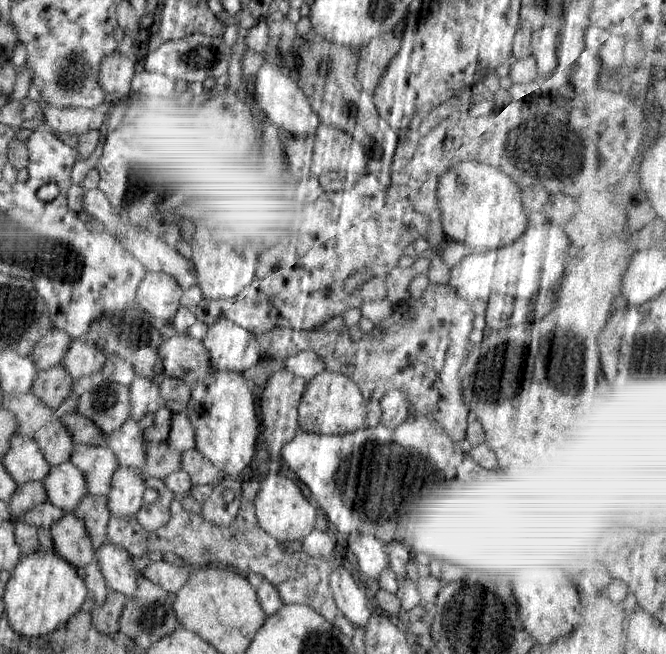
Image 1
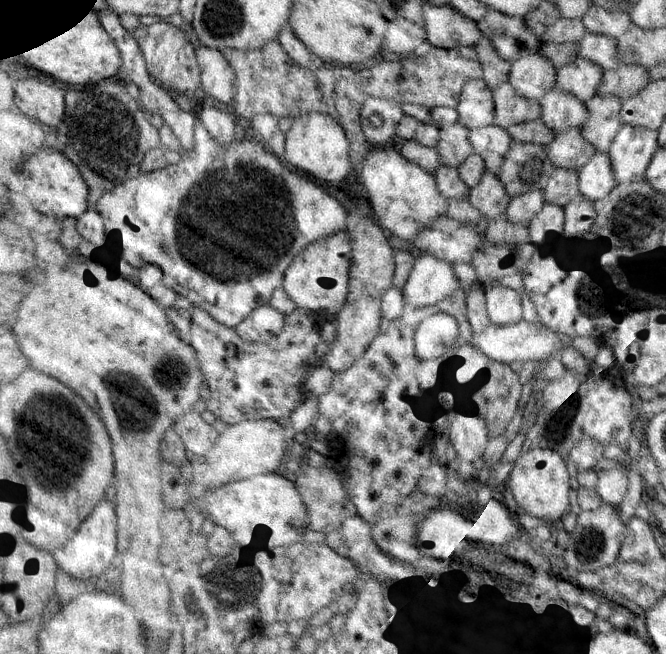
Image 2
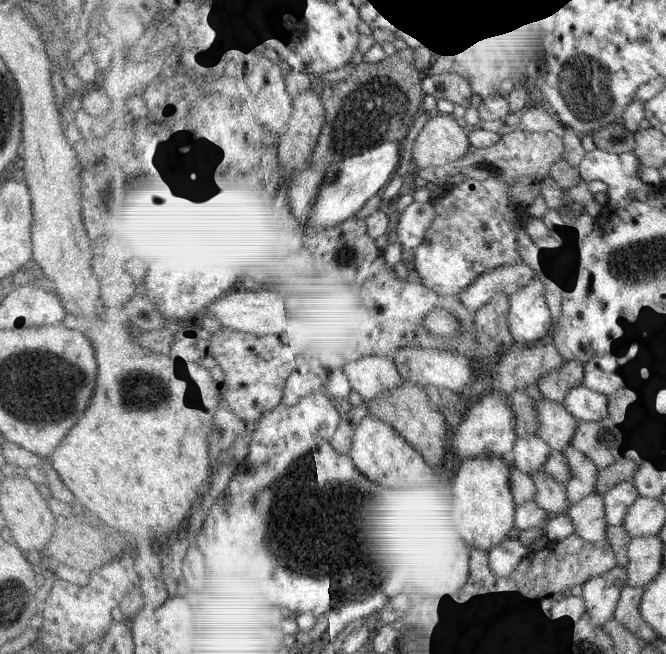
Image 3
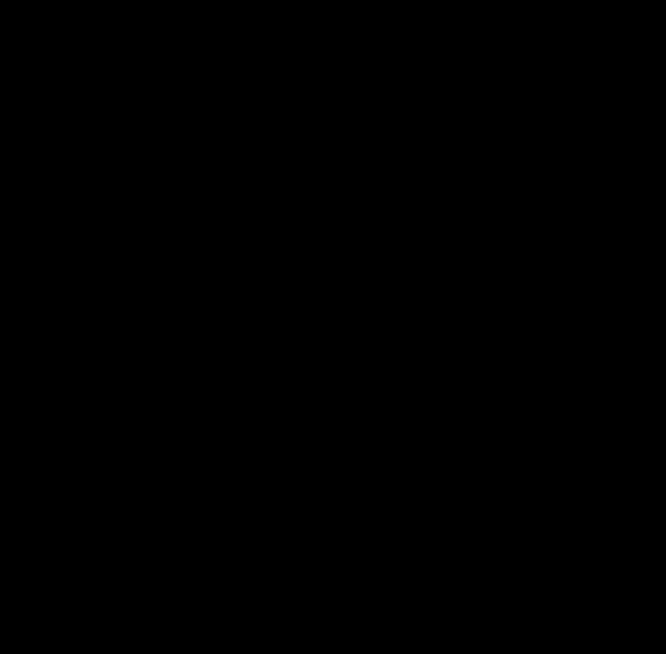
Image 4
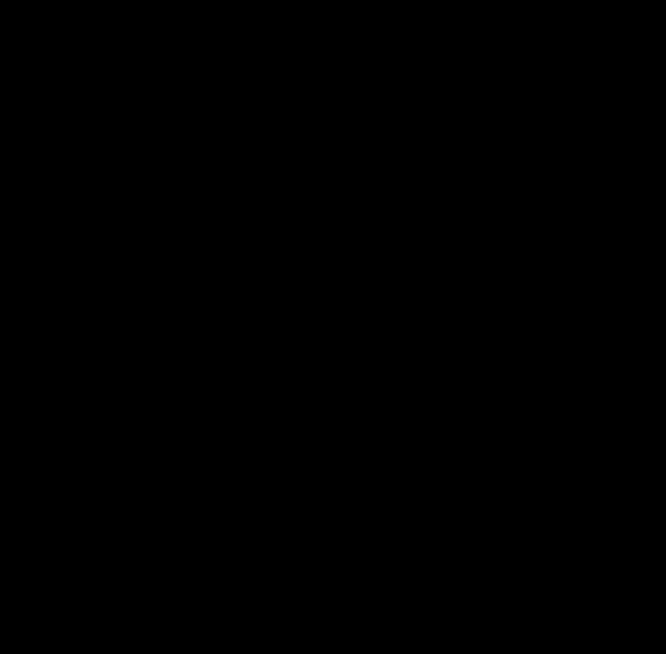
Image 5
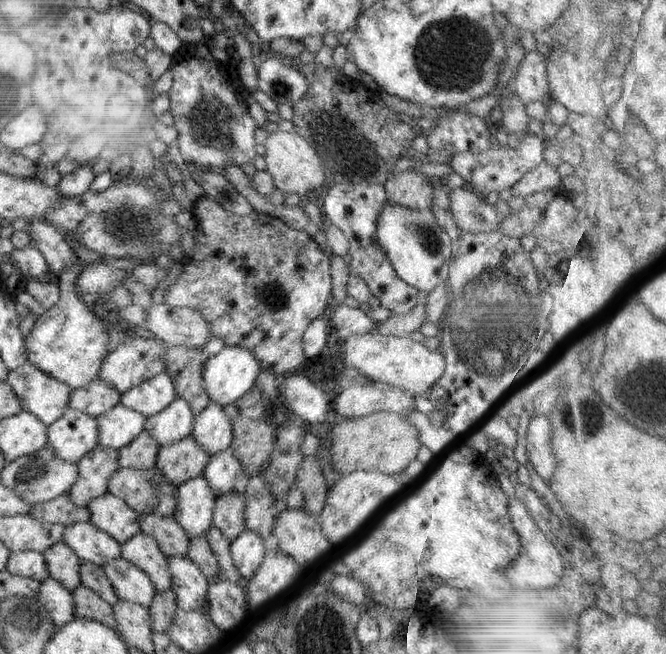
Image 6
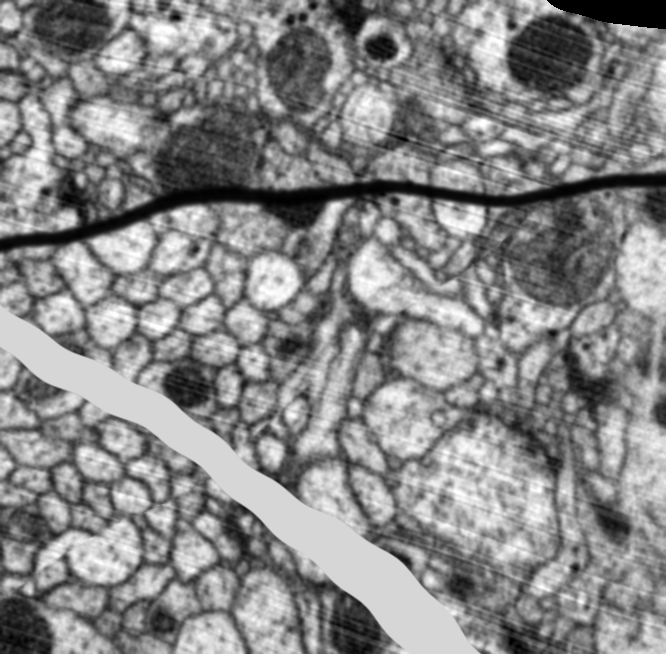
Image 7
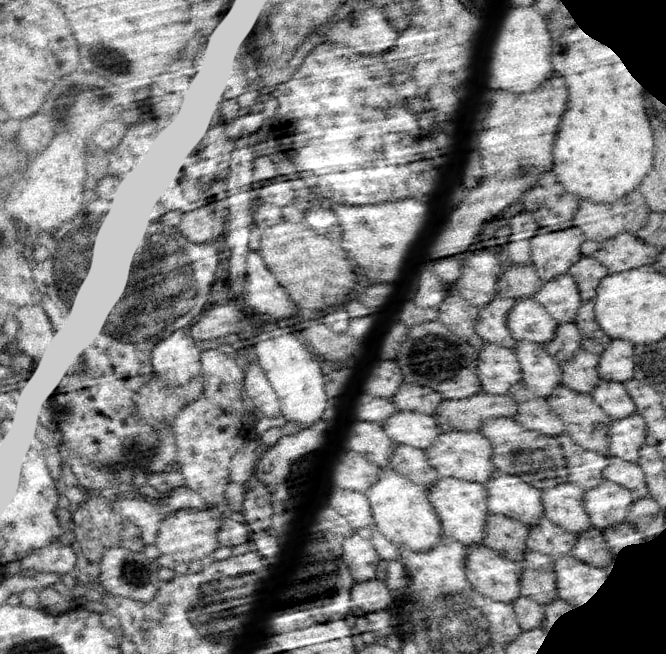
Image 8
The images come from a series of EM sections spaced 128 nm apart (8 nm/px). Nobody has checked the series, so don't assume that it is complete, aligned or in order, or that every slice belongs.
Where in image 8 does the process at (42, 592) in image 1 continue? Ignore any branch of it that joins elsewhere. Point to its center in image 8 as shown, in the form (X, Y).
(640, 305)

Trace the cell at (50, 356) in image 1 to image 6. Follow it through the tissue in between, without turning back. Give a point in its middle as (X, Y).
(139, 359)

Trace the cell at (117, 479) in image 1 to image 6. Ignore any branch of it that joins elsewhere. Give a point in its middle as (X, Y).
(190, 585)

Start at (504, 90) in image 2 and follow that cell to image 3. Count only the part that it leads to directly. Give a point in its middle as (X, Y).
(619, 497)

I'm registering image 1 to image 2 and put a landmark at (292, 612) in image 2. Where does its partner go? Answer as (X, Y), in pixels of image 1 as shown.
(488, 115)

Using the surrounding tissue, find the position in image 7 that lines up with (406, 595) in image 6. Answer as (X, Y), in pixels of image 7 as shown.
(471, 564)

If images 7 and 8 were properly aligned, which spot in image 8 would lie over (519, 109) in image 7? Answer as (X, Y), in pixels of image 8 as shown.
(39, 445)

